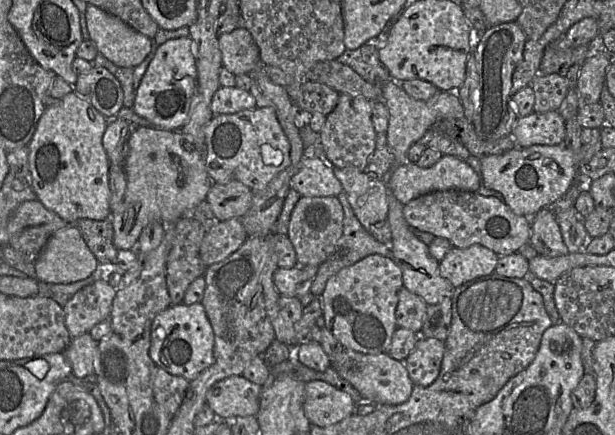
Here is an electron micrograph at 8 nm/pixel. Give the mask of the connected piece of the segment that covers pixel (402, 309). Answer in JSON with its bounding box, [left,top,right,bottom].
[396,287,428,337]

